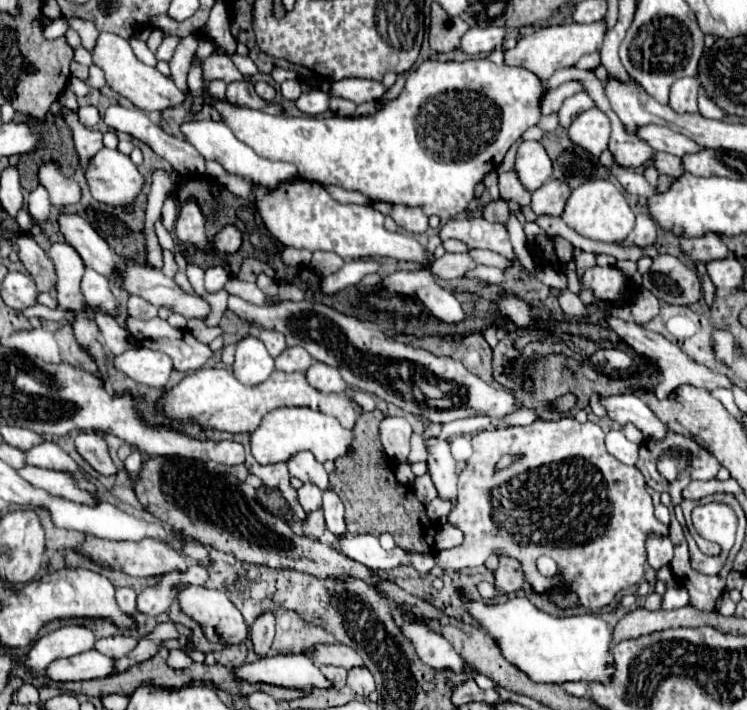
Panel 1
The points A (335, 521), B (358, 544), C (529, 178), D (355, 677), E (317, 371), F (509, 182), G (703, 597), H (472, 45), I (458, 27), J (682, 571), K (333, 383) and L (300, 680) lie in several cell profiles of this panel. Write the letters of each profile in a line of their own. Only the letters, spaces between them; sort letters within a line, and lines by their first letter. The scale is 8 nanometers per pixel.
A
B
C
D
E K
F
G J
H
I
L

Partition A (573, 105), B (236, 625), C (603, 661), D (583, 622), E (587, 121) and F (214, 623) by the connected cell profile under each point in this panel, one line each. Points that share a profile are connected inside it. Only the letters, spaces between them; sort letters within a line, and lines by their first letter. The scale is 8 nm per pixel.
A
B F
C D
E

